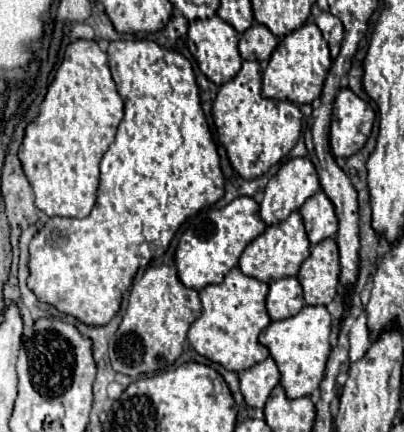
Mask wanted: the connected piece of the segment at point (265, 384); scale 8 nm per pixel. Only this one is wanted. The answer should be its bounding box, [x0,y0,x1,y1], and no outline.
[241,358,279,410]

